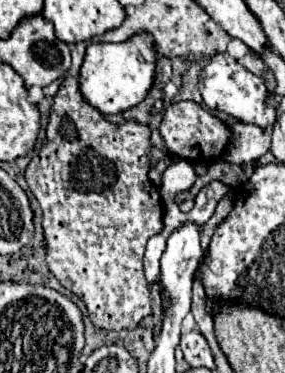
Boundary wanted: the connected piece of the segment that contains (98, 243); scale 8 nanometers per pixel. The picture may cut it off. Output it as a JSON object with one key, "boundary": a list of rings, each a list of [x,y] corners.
{"boundary":[[[71,76],[61,84],[47,126],[47,142],[27,166],[25,180],[43,208],[43,232],[47,266],[63,288],[85,300],[89,318],[103,330],[133,330],[151,314],[149,284],[143,276],[143,252],[147,240],[163,228],[163,208],[159,190],[149,180],[151,142],[149,128],[137,122],[111,124],[89,106]]]}

